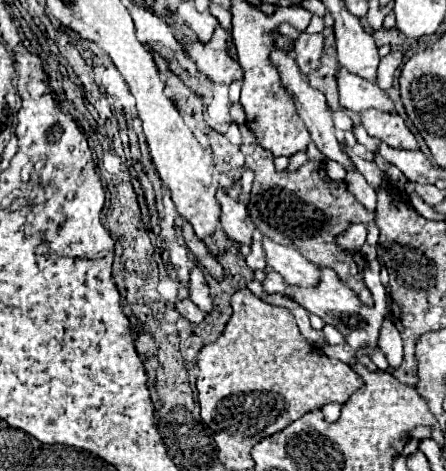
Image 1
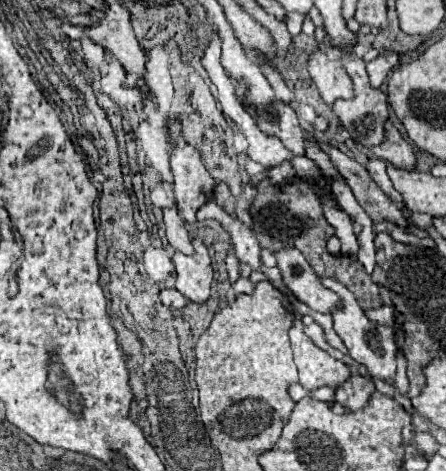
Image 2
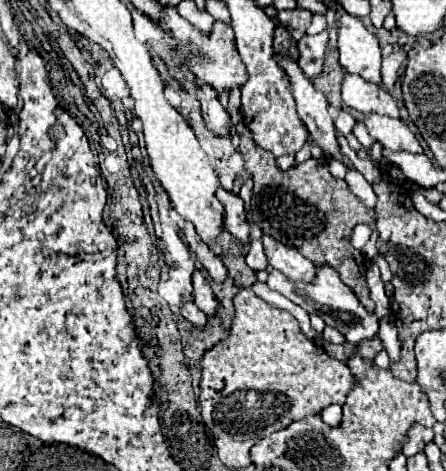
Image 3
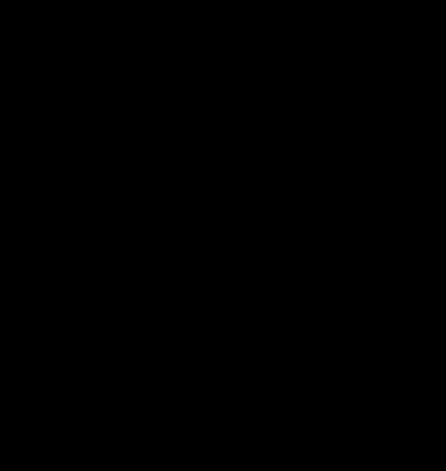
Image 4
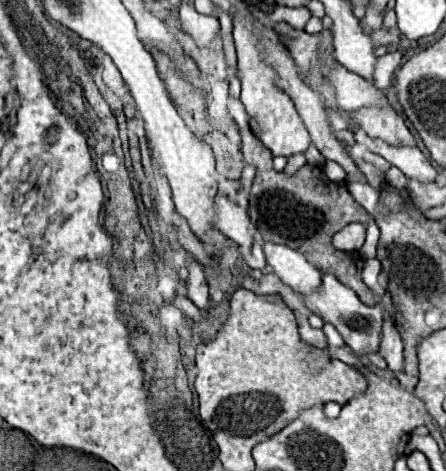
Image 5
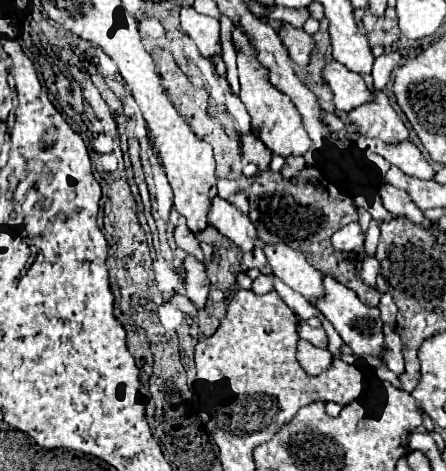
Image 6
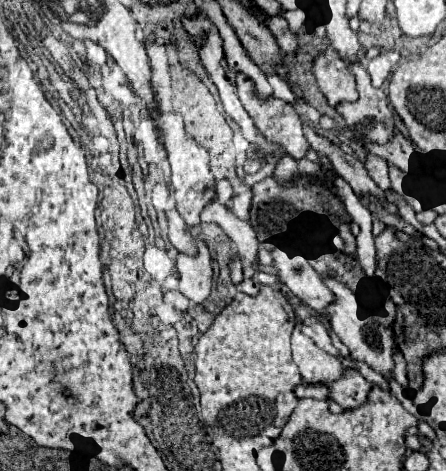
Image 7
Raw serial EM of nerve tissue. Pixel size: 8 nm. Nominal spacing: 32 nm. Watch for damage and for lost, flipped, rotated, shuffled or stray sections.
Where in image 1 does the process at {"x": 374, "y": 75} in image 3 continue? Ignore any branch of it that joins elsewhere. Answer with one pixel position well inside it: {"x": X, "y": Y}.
{"x": 358, "y": 52}

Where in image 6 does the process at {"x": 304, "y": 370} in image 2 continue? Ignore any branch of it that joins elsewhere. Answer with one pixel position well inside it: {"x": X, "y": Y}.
{"x": 315, "y": 360}

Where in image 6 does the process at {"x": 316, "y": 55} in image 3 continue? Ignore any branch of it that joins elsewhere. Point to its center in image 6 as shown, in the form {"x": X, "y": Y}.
{"x": 301, "y": 45}

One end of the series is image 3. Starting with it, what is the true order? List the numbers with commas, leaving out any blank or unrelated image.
3, 1, 5, 6, 7, 2

